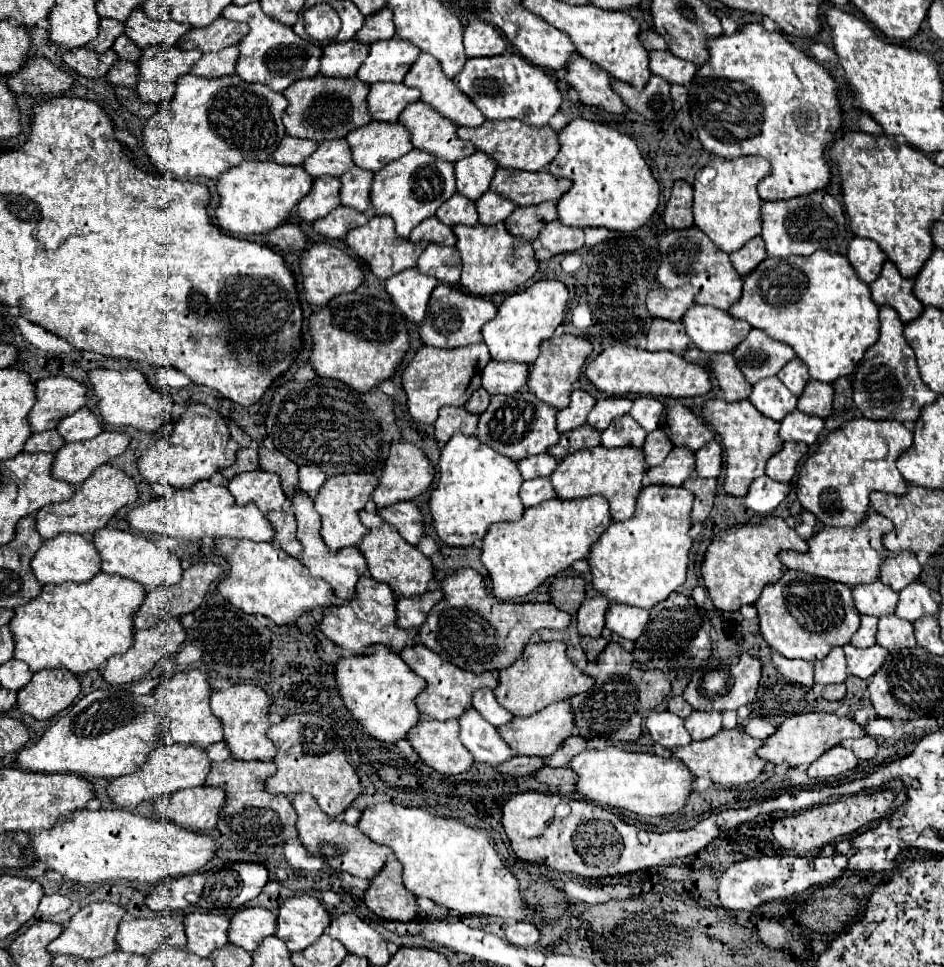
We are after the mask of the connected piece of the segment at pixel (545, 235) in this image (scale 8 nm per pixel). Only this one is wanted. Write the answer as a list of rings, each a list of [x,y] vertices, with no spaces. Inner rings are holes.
[[[555,219],[543,227],[543,231],[539,233],[539,241],[553,255],[579,251],[583,247],[583,229],[565,227]]]

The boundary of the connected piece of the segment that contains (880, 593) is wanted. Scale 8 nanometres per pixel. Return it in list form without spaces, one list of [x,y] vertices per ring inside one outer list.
[[[881,579],[875,583],[865,583],[863,587],[853,587],[853,601],[859,613],[881,617],[895,611],[897,605],[897,593],[891,591]]]

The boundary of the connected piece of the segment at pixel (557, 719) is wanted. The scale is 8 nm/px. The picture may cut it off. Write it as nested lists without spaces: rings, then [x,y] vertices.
[[[567,701],[551,703],[543,707],[543,711],[537,711],[535,715],[529,717],[515,717],[511,723],[505,723],[503,727],[497,727],[499,735],[503,735],[503,741],[517,753],[517,755],[537,755],[545,757],[551,755],[565,737],[575,735],[575,725],[573,725],[573,713]]]

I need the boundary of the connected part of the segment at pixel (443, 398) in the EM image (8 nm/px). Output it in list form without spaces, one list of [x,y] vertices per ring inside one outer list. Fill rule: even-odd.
[[[485,343],[467,345],[459,349],[435,349],[429,345],[419,347],[401,373],[401,385],[407,395],[407,411],[413,417],[413,421],[435,423],[437,411],[441,407],[461,407],[471,397],[471,393],[481,387],[481,369],[487,365],[489,359],[491,355]]]

